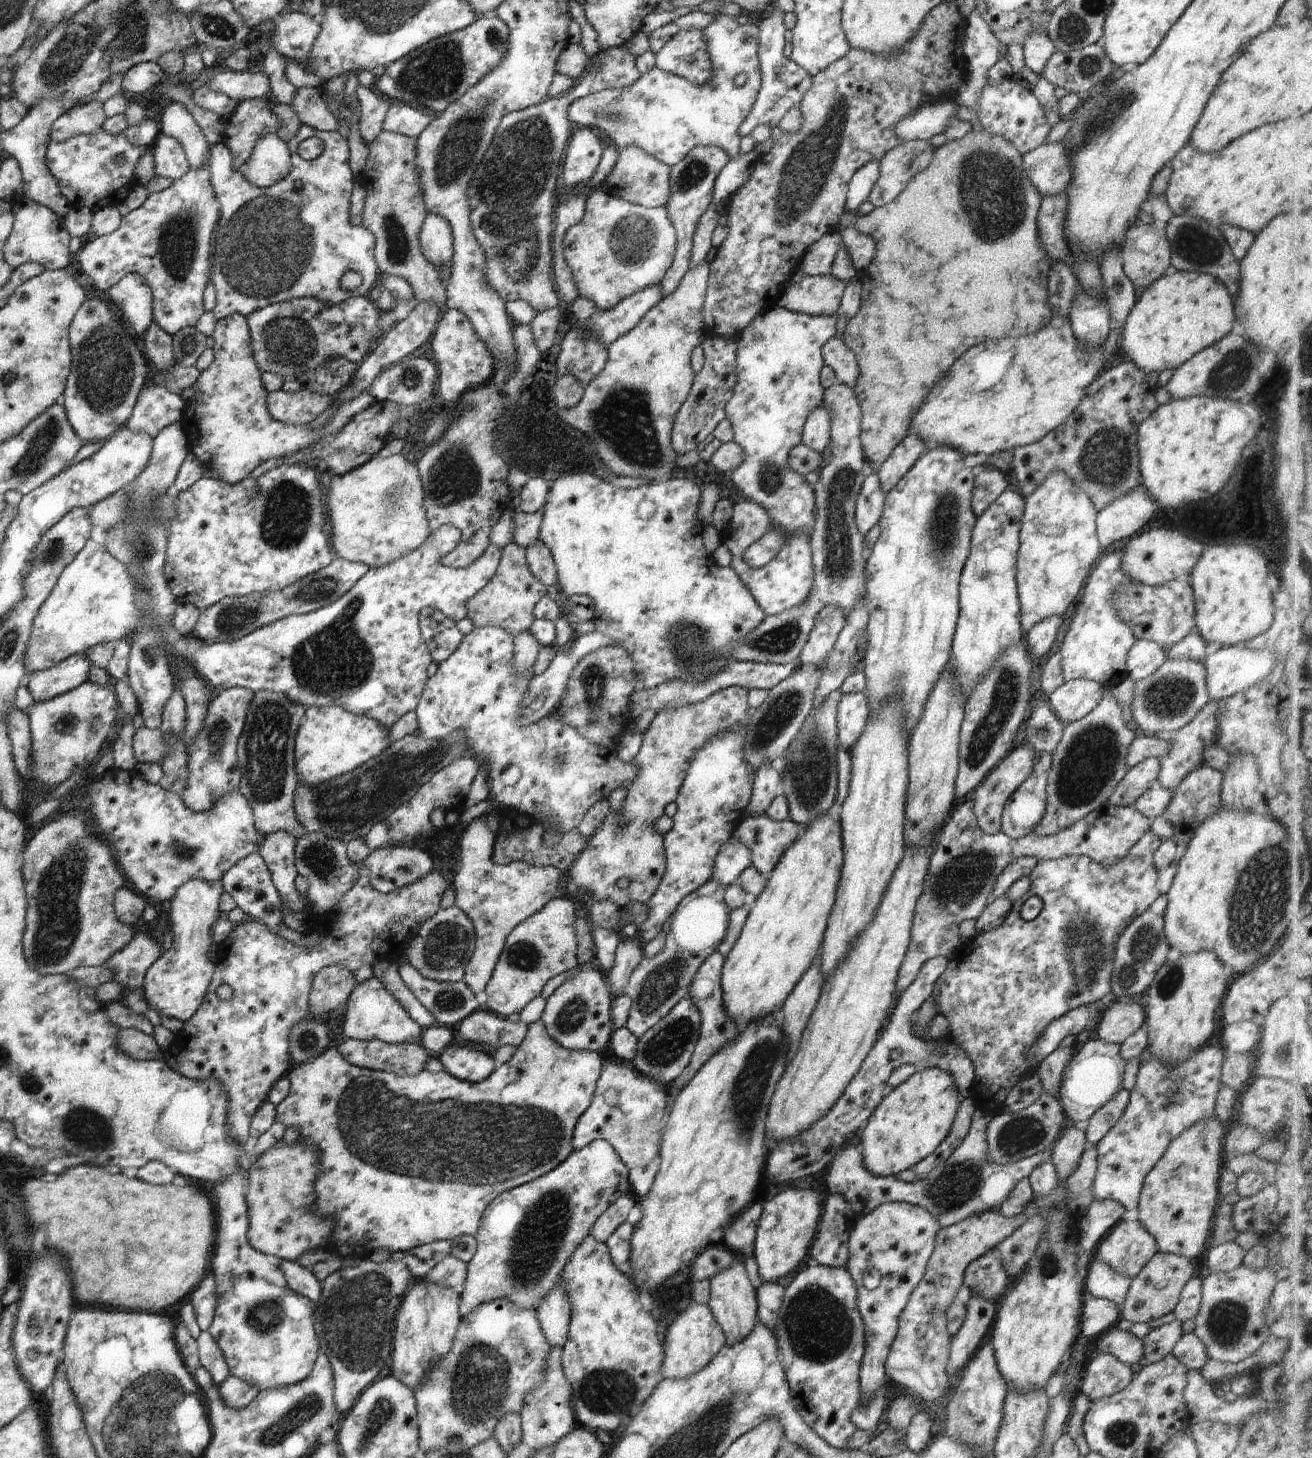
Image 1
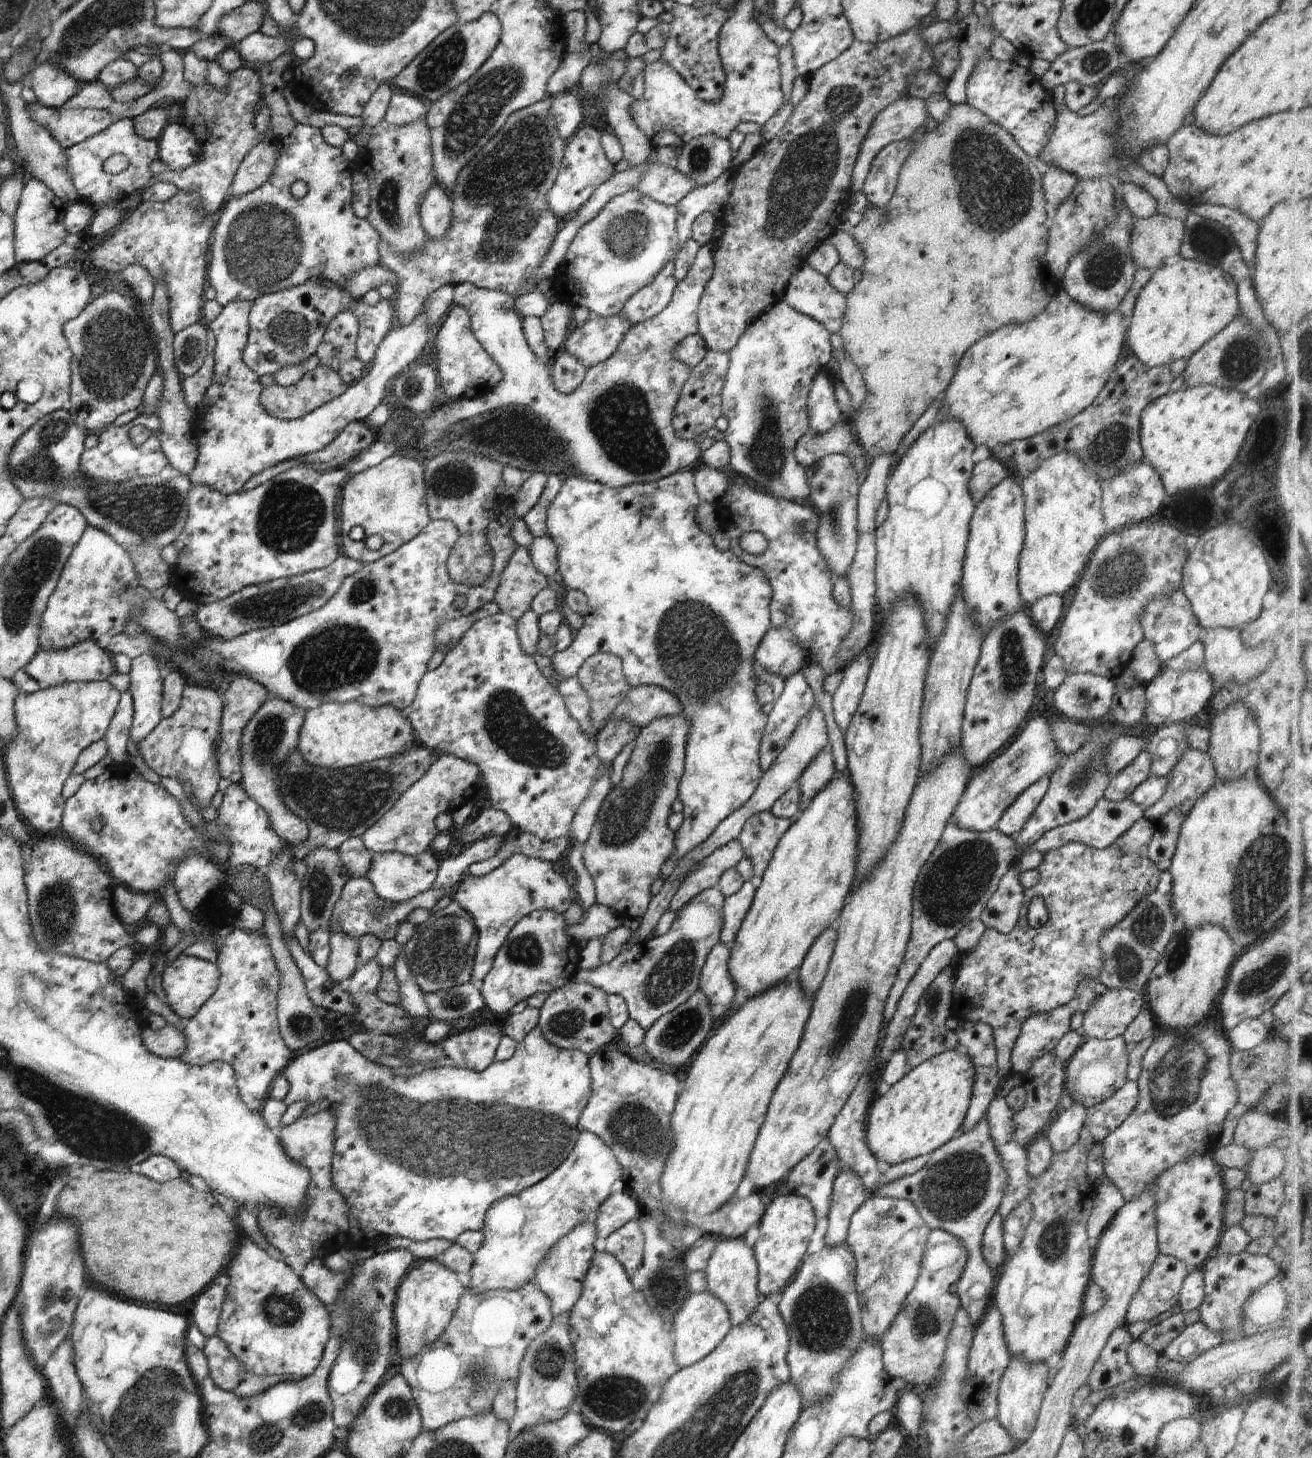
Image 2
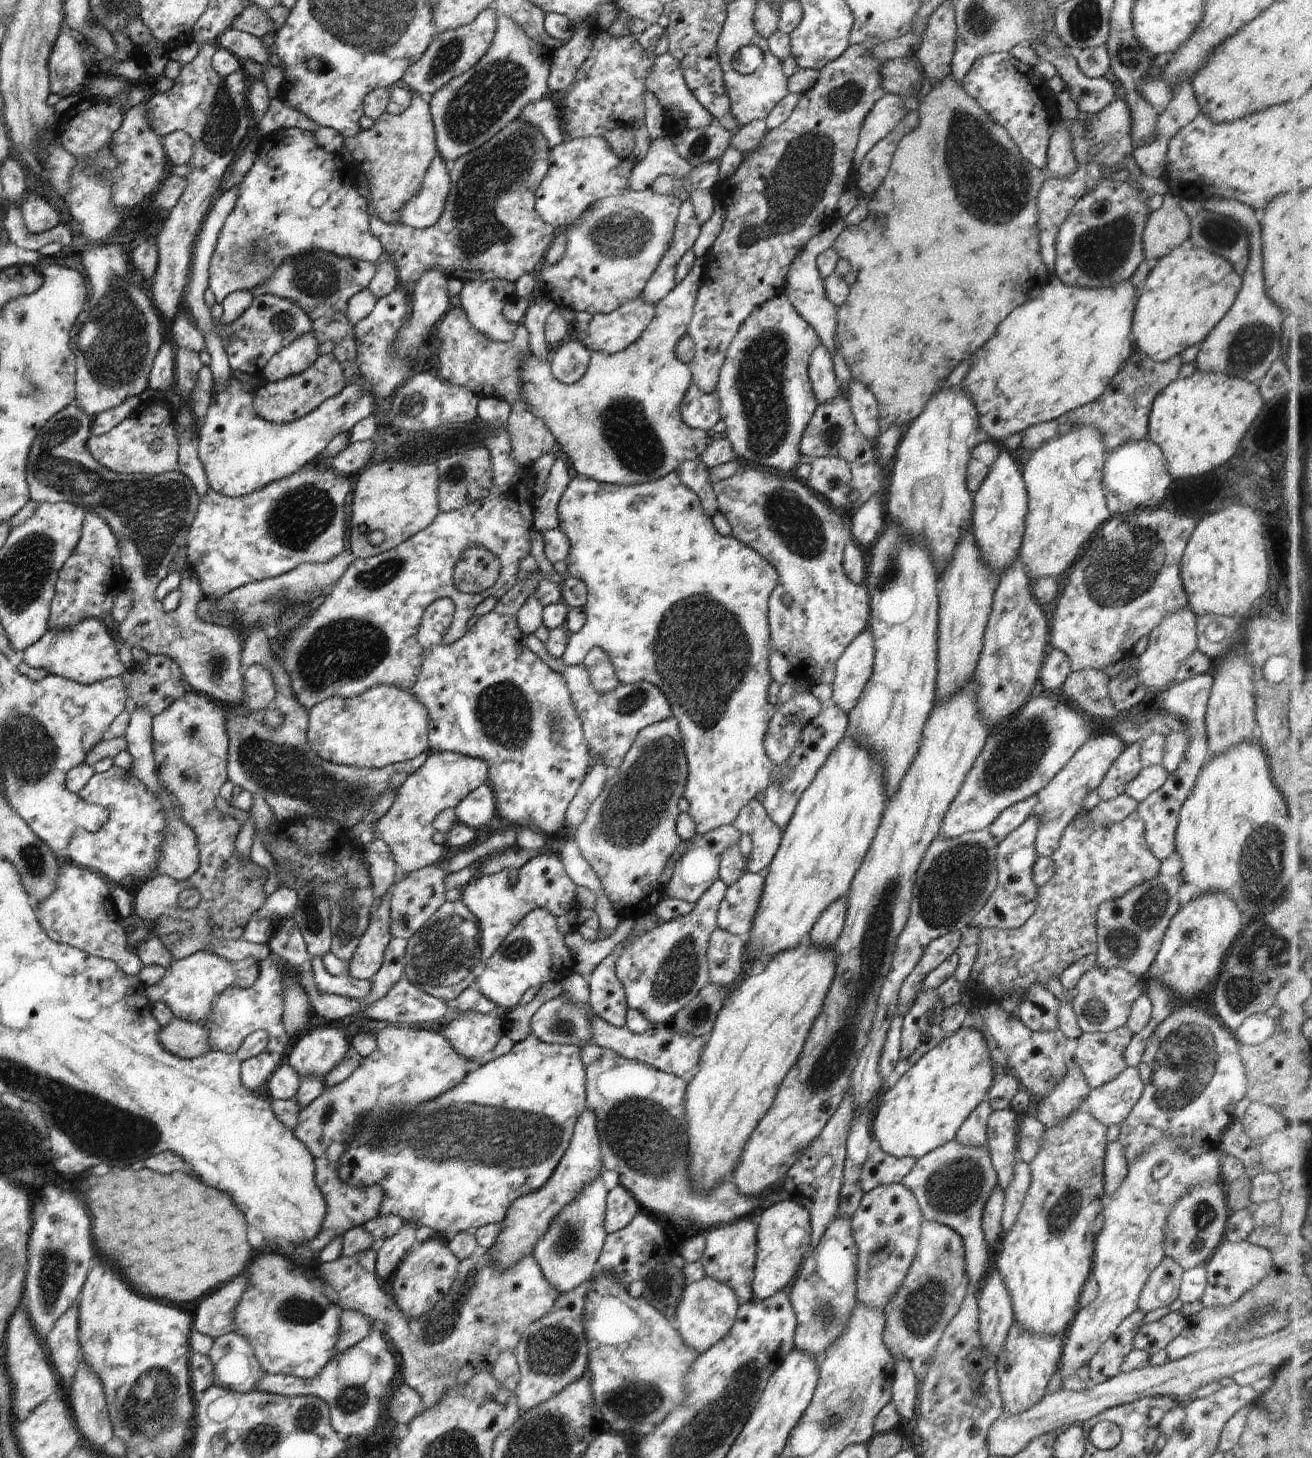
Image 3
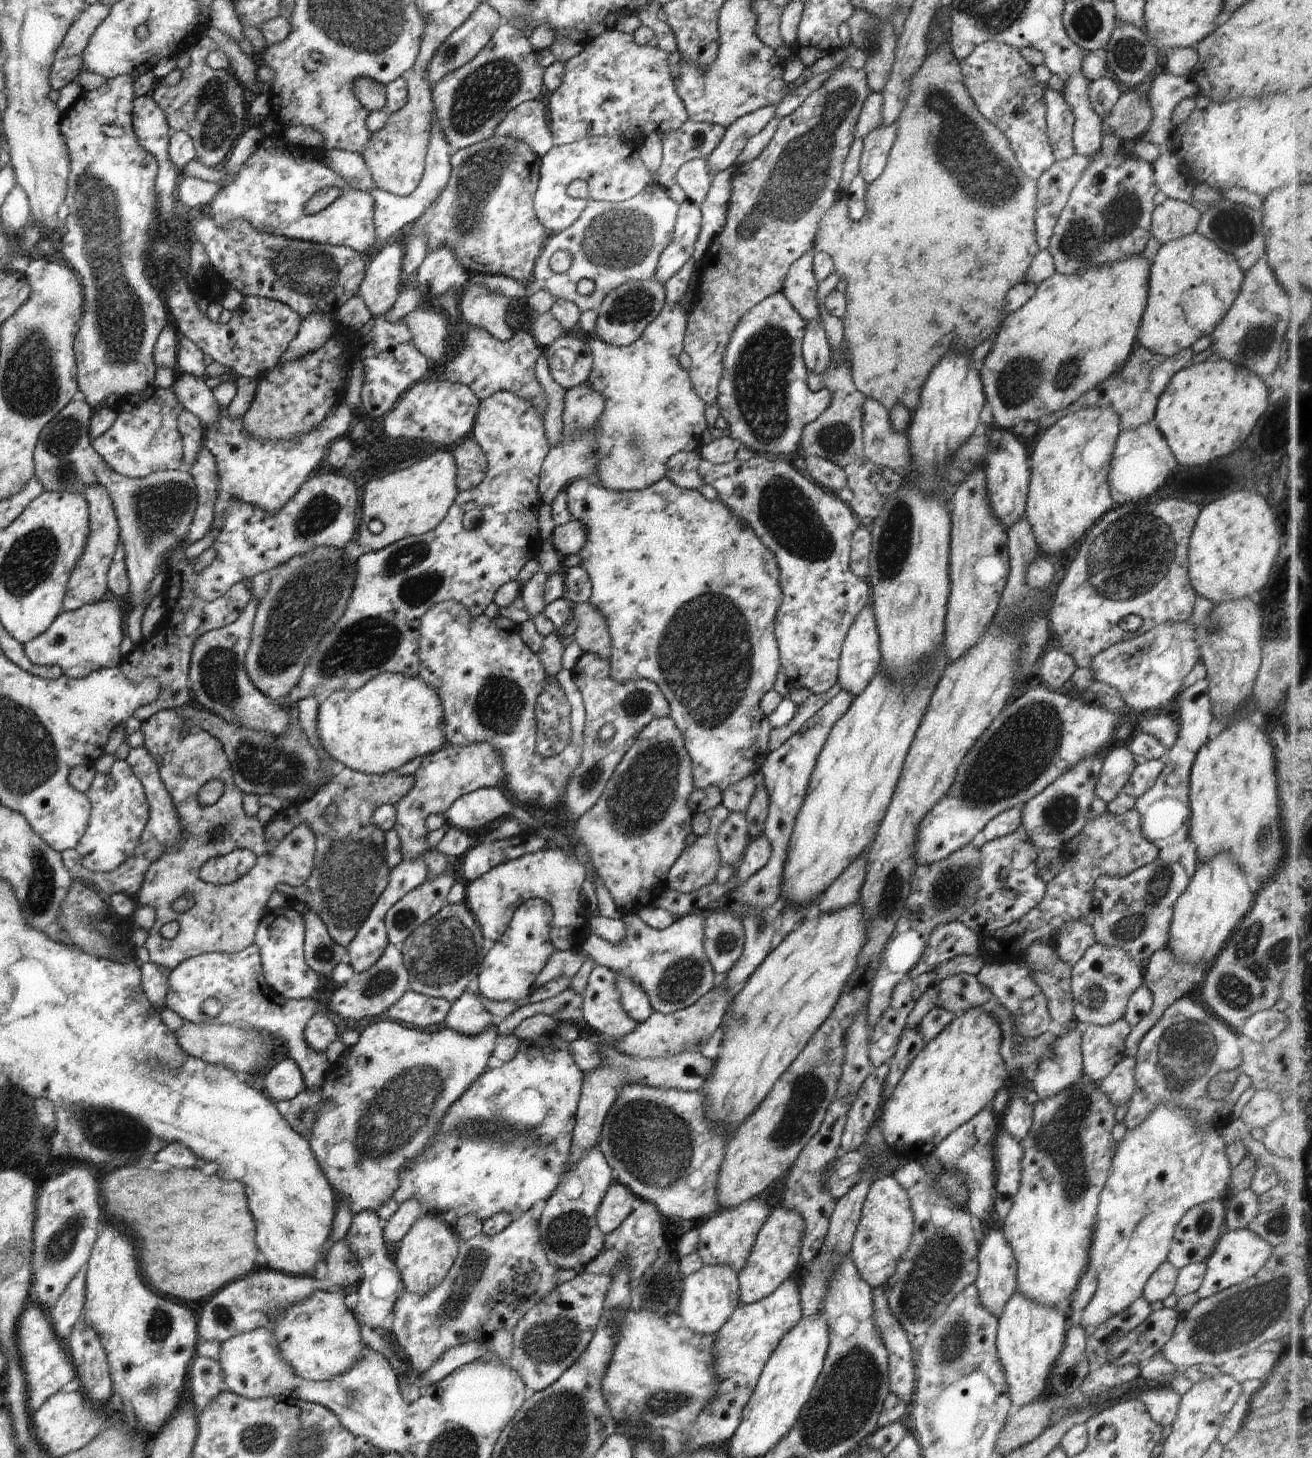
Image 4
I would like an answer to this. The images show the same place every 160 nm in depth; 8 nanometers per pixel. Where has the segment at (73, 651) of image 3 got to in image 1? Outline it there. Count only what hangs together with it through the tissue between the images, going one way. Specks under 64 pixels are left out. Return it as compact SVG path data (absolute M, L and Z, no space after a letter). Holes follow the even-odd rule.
M78 653L56 666L28 674L27 689L31 692L33 702L52 700L88 681L88 670L92 664L85 656L86 653Z

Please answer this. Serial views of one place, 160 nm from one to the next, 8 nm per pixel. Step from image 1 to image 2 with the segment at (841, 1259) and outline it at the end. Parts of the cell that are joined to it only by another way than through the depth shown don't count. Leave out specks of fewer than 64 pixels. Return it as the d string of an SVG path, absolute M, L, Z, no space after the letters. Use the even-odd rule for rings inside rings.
M845 1171L840 1174L833 1184L825 1247L839 1247L845 1244L852 1215L869 1196L856 1173Z

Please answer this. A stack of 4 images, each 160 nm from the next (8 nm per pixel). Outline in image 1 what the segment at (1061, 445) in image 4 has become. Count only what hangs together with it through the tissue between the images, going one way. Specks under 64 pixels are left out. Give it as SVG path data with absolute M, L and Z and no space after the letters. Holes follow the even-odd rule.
M1060 471L1049 475L1025 500L1015 572L1023 636L1026 636L1039 622L1045 621L1047 618L1064 618L1070 615L1089 572L1102 556L1097 539L1097 514L1088 495L1078 490L1068 476Z

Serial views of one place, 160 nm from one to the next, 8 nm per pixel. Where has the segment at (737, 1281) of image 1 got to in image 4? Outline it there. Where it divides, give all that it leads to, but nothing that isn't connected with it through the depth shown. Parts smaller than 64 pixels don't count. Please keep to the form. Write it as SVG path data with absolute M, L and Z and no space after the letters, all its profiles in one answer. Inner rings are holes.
M760 1198L752 1199L738 1207L722 1208L697 1224L699 1243L697 1253L704 1265L726 1265L738 1274L752 1252L757 1234L768 1218L770 1210Z

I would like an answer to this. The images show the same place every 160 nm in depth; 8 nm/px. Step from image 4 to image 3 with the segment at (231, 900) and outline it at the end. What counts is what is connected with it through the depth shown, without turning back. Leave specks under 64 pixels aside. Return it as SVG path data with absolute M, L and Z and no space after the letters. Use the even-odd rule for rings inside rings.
M188 688L164 712L153 716L152 742L157 776L164 782L168 792L172 792L182 808L183 821L194 831L199 848L199 869L185 881L175 881L169 876L157 872L142 882L142 887L134 894L133 912L144 922L150 924L152 932L160 938L171 932L179 932L181 941L171 948L174 961L186 958L198 951L204 951L205 944L211 940L238 940L246 924L267 899L263 886L268 872L258 867L252 860L242 861L236 856L235 842L240 825L230 815L220 818L222 813L216 809L214 800L219 795L220 787L227 781L227 752L229 738L227 720L224 712L226 706Z

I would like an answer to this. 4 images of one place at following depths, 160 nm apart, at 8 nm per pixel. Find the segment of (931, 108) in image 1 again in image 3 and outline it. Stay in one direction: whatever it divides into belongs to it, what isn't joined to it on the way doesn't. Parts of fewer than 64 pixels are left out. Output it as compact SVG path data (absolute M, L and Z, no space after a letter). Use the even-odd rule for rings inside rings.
M886 93L876 101L866 115L859 132L859 141L853 158L853 168L858 170L864 157L880 140L886 138L910 112L903 105L902 97Z

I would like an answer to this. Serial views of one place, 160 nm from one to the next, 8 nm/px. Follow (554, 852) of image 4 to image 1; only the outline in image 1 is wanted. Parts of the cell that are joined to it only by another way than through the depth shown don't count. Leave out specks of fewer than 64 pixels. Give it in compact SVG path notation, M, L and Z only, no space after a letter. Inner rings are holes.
M484 818L470 821L460 838L460 870L452 880L452 888L456 894L455 905L462 910L463 916L467 916L471 920L471 924L475 928L475 949L472 958L463 970L462 977L462 982L475 995L485 991L510 932L521 922L542 910L547 902L562 896L559 882L565 874L554 867L535 867L522 861L514 861L508 865L495 865L491 859L494 838L495 834L488 828Z

